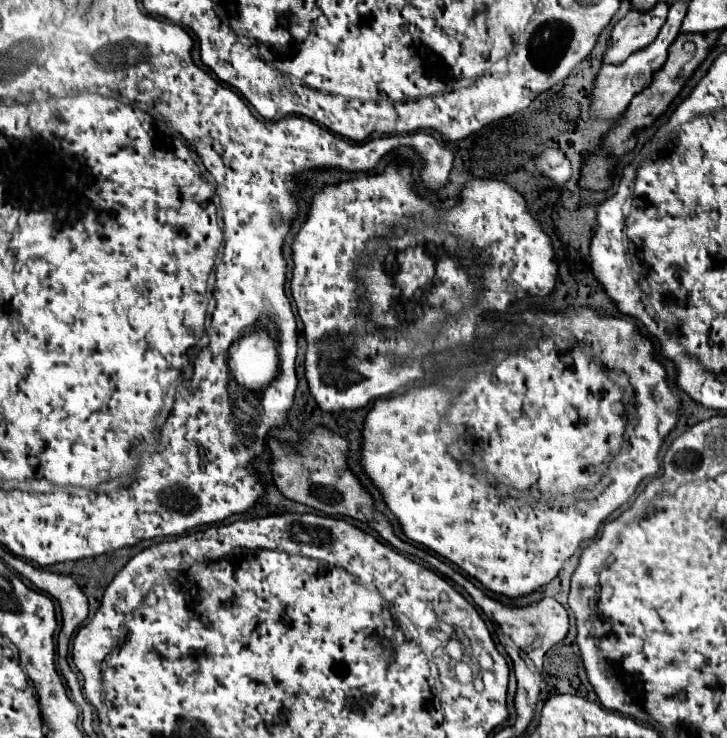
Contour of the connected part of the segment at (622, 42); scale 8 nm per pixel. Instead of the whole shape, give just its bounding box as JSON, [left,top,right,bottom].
[604,3,668,63]

